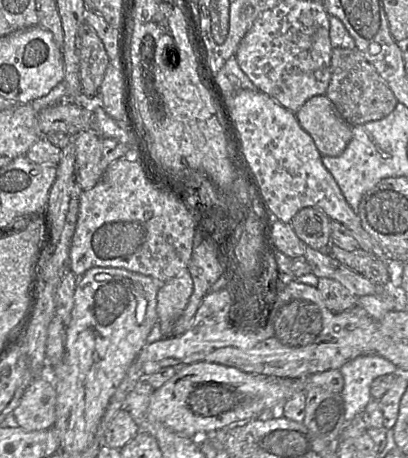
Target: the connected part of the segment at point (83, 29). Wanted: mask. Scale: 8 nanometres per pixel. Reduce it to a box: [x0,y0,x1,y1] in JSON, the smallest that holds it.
[79,23,110,98]

